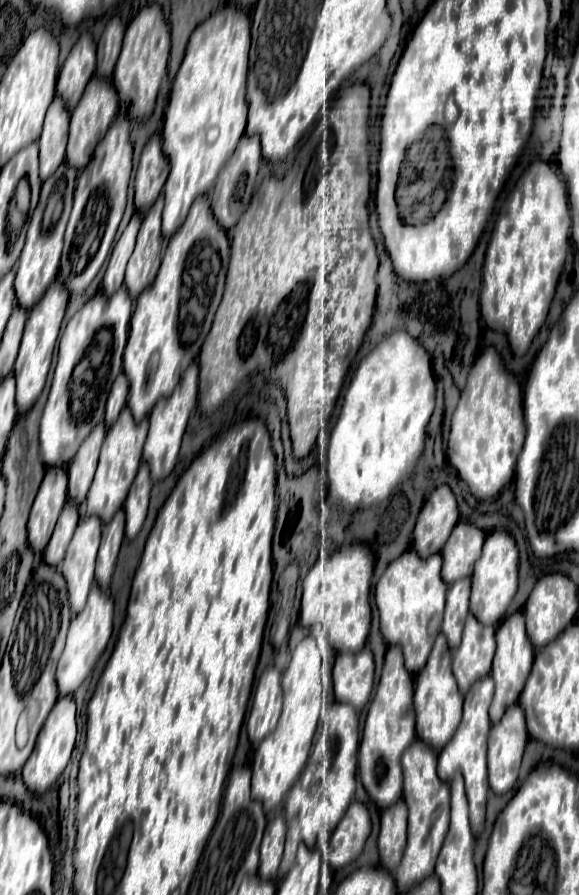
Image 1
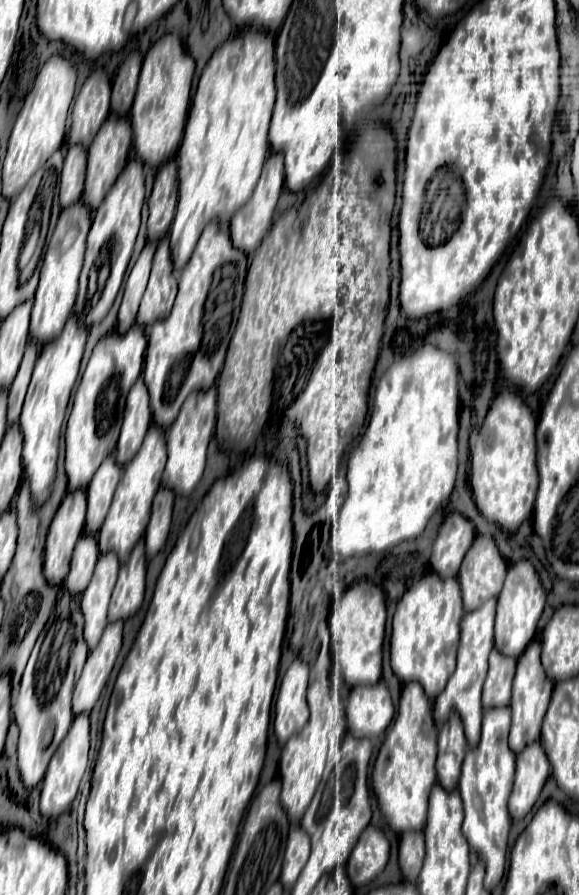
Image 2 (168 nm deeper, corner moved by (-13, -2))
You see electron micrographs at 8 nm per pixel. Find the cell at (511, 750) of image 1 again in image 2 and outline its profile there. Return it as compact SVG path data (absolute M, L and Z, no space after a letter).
M541 742L529 744L517 756L515 784L509 798L509 812L513 820L523 820L533 810L549 776L551 776L551 766Z

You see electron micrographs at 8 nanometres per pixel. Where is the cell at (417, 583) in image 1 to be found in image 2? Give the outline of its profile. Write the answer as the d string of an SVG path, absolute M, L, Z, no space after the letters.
M429 574L413 584L397 602L391 632L391 668L401 682L419 682L431 702L443 692L453 672L461 618L463 602L455 578L439 580L437 574Z

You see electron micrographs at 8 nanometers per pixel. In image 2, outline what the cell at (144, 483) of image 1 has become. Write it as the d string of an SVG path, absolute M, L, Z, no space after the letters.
M165 488L157 490L157 496L155 496L153 508L151 508L151 520L149 520L149 526L145 532L147 558L153 558L165 546L165 540L167 540L169 530L171 530L173 500L175 500L173 492L169 492Z

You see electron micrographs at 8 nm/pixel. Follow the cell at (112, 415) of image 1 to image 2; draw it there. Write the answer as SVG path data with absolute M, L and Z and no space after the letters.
M141 376L131 388L127 398L123 428L121 428L121 436L115 452L117 464L127 464L129 460L133 460L133 456L139 452L143 444L149 424L151 424L151 402L149 402L149 390Z

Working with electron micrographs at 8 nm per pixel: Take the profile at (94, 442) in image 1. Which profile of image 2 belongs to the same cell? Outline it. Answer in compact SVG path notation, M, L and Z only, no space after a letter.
M107 456L101 464L101 468L95 472L89 488L87 488L87 530L93 532L93 536L101 530L101 524L105 520L105 512L109 510L109 504L113 500L113 492L121 480L121 466L117 466L115 456Z

